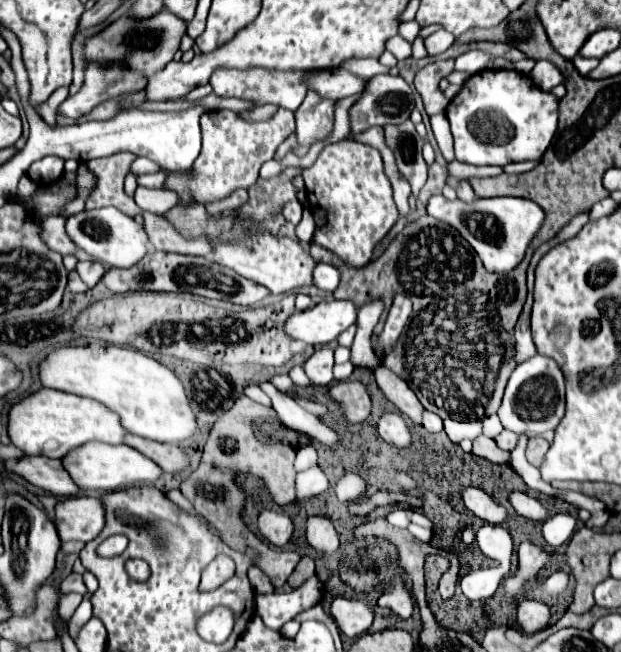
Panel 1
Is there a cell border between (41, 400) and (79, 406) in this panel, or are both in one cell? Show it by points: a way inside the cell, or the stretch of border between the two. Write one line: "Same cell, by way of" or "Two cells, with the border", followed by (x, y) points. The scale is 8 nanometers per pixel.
Same cell, by way of (59, 410)

